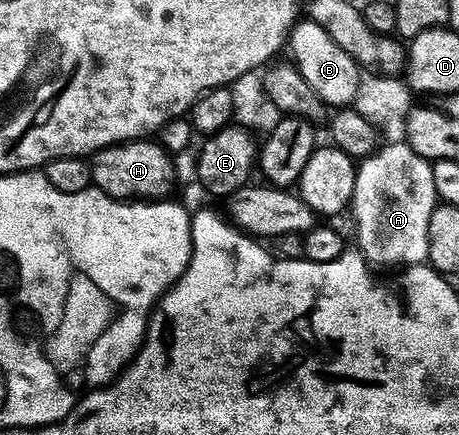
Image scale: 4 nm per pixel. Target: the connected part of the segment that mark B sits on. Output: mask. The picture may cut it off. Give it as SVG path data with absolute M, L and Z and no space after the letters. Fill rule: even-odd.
M306 18L296 21L288 35L287 48L291 50L292 63L327 107L350 107L354 103L362 78L360 65L321 26Z

